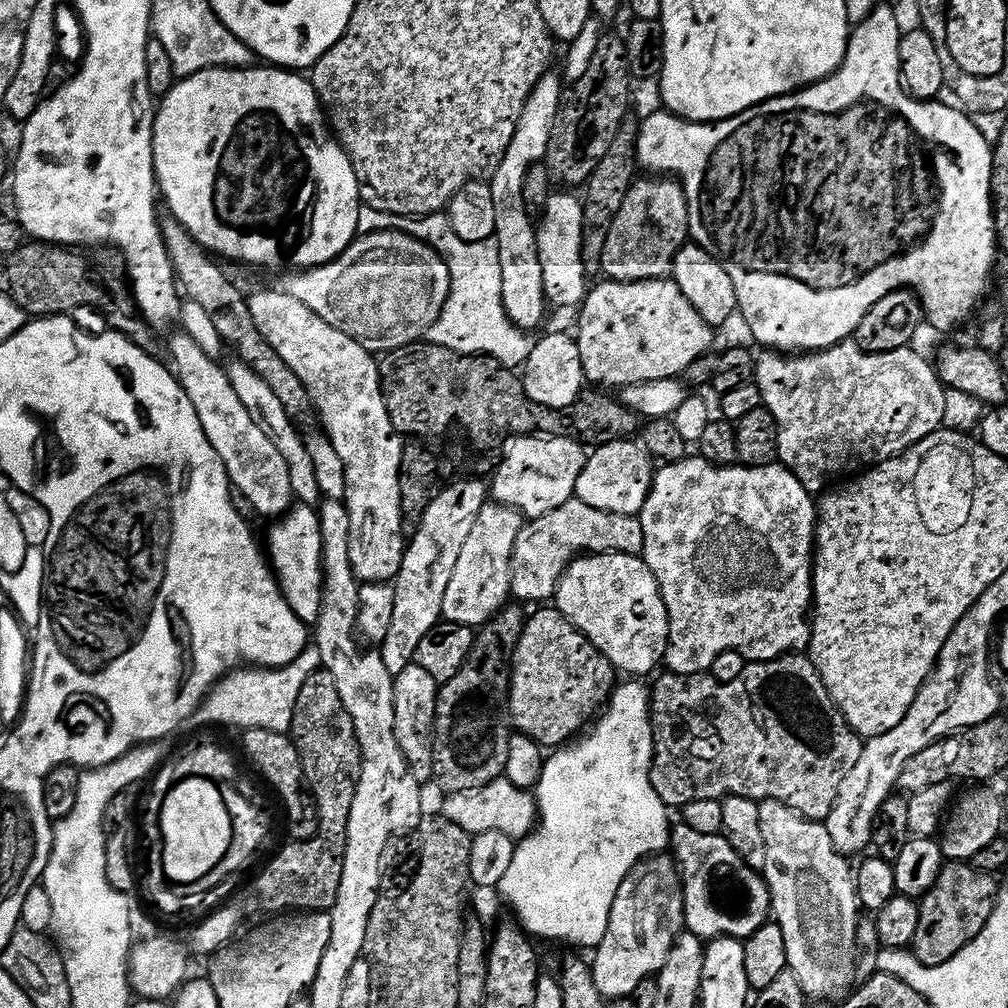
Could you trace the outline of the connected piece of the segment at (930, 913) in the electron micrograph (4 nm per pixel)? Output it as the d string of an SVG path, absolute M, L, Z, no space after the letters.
M948 862L940 869L940 877L930 891L919 901L918 930L914 933L912 955L927 968L942 966L954 958L990 922L990 914L996 908L998 887L995 875L979 872L968 862Z

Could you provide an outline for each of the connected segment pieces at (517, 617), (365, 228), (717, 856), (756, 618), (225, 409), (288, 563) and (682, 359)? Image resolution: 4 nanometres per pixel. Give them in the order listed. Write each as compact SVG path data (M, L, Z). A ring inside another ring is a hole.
M512 607L501 608L475 633L472 649L462 670L458 670L454 678L439 685L436 694L436 726L432 741L432 774L434 784L437 784L444 794L478 790L503 777L510 728L502 709L508 703L512 656L522 638L526 619L526 612Z
M367 206L358 214L357 233L368 236L372 232L402 231L416 240L423 240L429 248L436 249L444 265L448 267L450 284L448 300L438 319L428 327L427 343L437 344L462 356L489 356L506 368L523 366L534 343L531 335L517 328L504 313L500 298L500 263L495 243L467 244L454 234L447 215L433 214L423 218L391 216Z
M683 822L677 823L670 832L670 852L678 869L678 880L684 893L684 923L691 935L705 942L718 940L722 936L733 936L741 942L748 940L762 925L769 923L772 916L772 899L768 883L759 871L756 872L739 856L723 835L703 836Z
M685 458L676 464L664 464L663 467L653 475L652 486L648 490L646 502L640 510L638 517L640 522L640 539L642 541L642 558L646 562L646 566L650 566L650 570L654 574L654 578L660 587L662 598L666 602L666 610L668 611L668 652L664 655L663 667L674 676L698 676L707 673L714 666L714 658L718 658L718 654L726 654L727 652L737 652L742 654L745 661L755 662L757 660L776 660L779 656L787 656L789 654L800 654L805 651L812 643L812 621L810 613L814 607L812 603L812 565L814 563L814 543L816 540L816 522L818 519L818 504L814 499L813 493L804 489L803 482L795 476L789 468L781 466L779 463L773 462L763 466L717 466L708 463L703 458Z
M182 330L168 340L168 356L172 359L171 371L176 383L190 398L194 406L194 414L198 414L198 422L202 422L202 430L210 442L212 451L223 466L229 485L257 512L260 516L280 518L293 507L292 483L294 477L288 463L278 454L274 442L254 426L254 418L238 402L233 387L228 382L227 373L215 364L213 357L204 352L194 338L190 338Z
M293 507L283 518L277 519L268 536L266 552L271 567L280 585L281 592L288 600L292 613L305 624L315 626L320 617L322 594L324 593L324 559L322 558L322 534L320 518L315 507Z
M671 279L643 280L629 284L603 283L585 295L583 304L578 308L580 325L574 331L584 367L584 379L589 385L604 390L619 390L631 384L679 378L695 359L708 352L706 350L711 346L714 336L713 329L696 313L694 306L686 302Z

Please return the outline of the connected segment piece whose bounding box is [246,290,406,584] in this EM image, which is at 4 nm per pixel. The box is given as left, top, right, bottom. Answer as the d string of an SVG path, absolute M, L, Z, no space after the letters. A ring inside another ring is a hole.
M283 290L256 292L246 301L257 331L302 380L318 420L320 416L323 435L342 460L346 476L343 503L350 518L350 566L357 580L366 584L395 581L406 547L406 521L400 513L400 463L405 441L390 422L373 353L322 322Z

